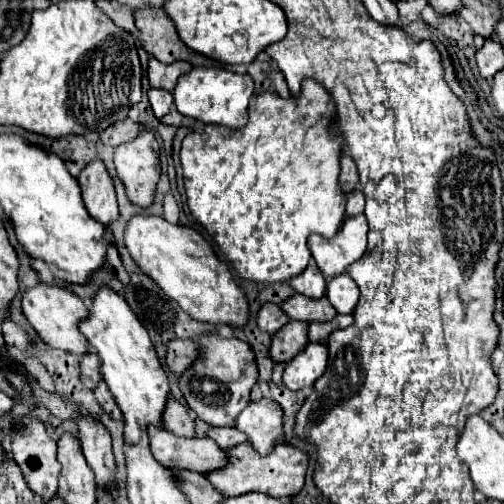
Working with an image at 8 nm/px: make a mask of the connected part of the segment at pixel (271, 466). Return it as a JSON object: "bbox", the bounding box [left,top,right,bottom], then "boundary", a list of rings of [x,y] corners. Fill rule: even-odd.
{"bbox":[204,442,308,498],"boundary":[[[248,442],[232,446],[226,450],[228,464],[224,468],[212,470],[204,474],[208,482],[224,496],[238,496],[246,492],[260,492],[272,498],[290,498],[300,492],[304,486],[304,476],[308,468],[308,456],[292,446],[286,444],[276,444],[268,456],[258,456],[254,448],[250,448]]]}

